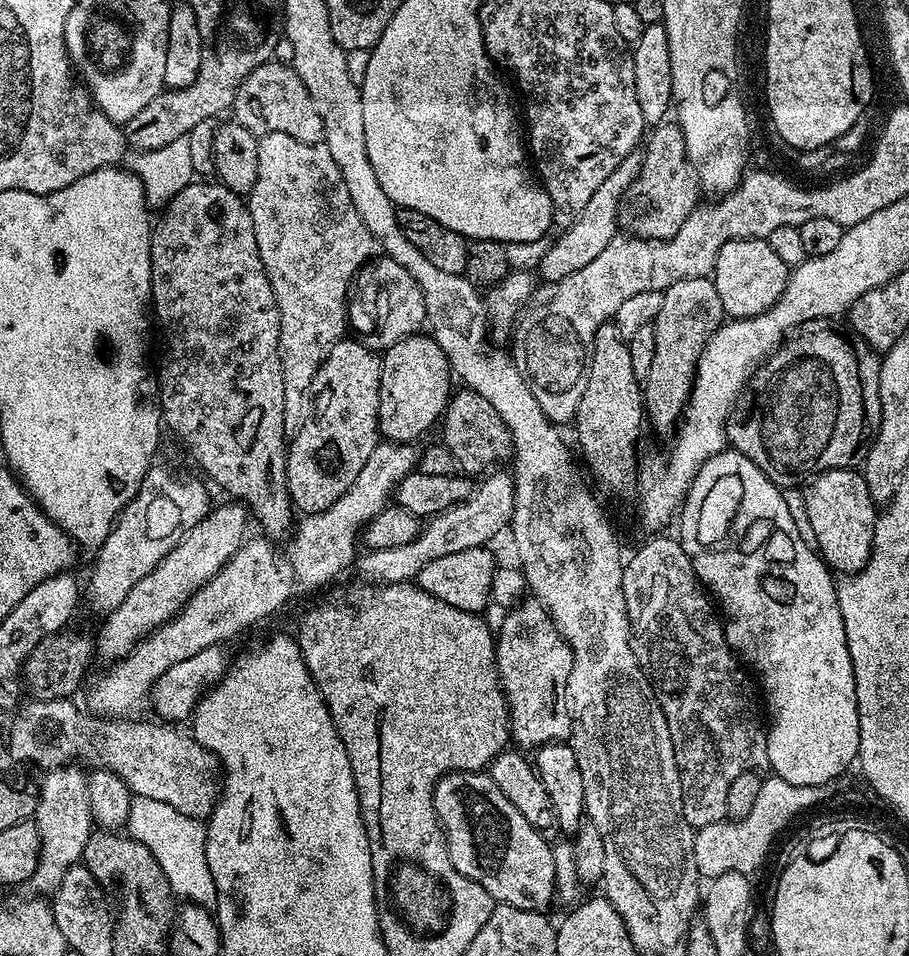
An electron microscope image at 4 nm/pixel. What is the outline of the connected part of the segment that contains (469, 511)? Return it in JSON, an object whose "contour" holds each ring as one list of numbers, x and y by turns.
{"contour":[[500,470,489,471,481,479,485,480,473,487,470,498,466,498,450,510,431,517,421,527,414,542,406,542,406,546,365,551,365,556,363,553,358,560,361,574,368,579,365,581,382,584,415,581,416,575,422,570,422,566,426,566,426,562,434,562,434,558,442,558,445,554,458,554,458,550,483,548,489,543,487,540,494,539,503,528,505,531,512,523,512,511,514,510,513,473,508,470,506,472,496,471]]}

